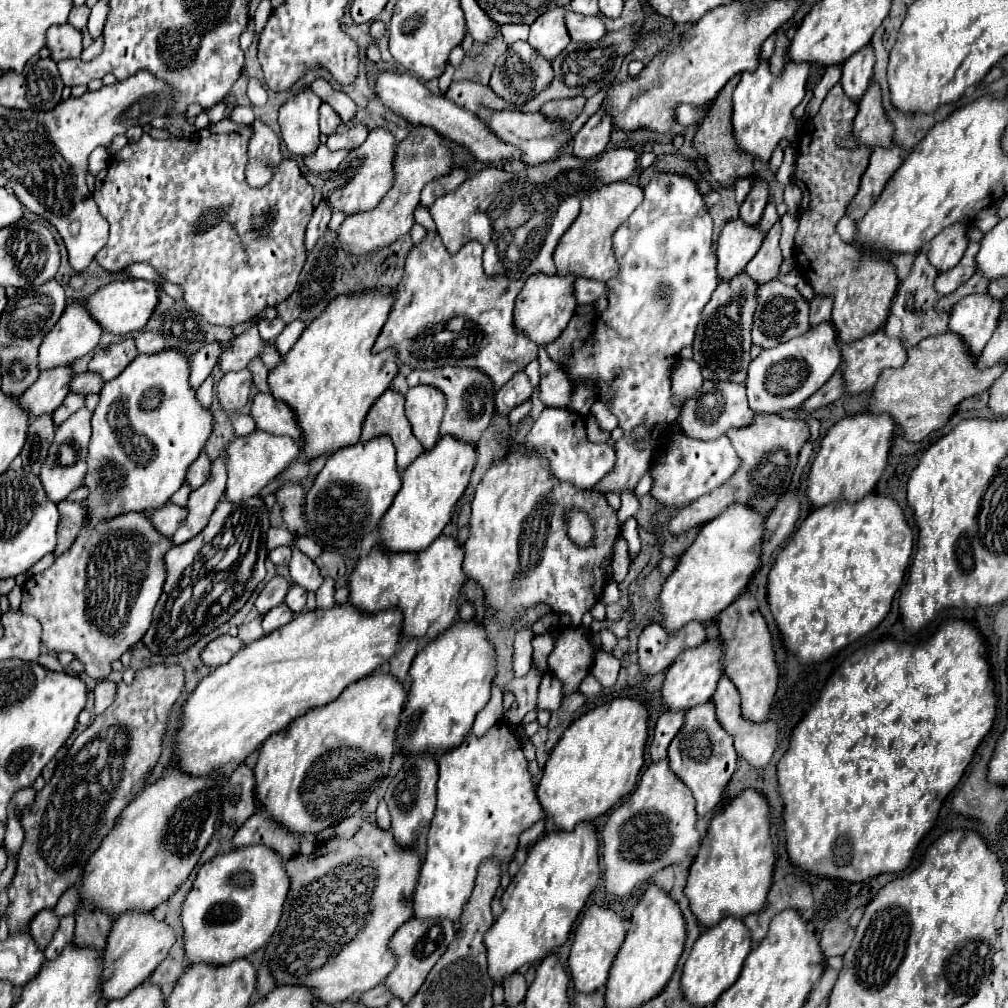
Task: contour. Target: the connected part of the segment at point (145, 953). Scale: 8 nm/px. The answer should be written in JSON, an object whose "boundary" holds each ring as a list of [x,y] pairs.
{"boundary":[[[129,912],[119,916],[113,924],[113,930],[109,932],[107,946],[101,958],[103,960],[103,972],[101,972],[103,1000],[123,998],[139,984],[143,984],[151,976],[151,972],[163,962],[173,942],[175,942],[173,928],[163,920],[155,920],[153,914],[149,912],[143,914]]]}

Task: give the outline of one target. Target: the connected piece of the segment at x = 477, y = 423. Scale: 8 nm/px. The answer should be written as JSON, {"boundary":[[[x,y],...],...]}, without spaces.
{"boundary":[[[435,368],[435,370],[413,370],[409,374],[409,386],[417,384],[429,384],[435,386],[443,392],[447,410],[445,410],[445,422],[441,424],[441,434],[443,436],[453,436],[459,438],[461,442],[467,442],[471,446],[477,446],[483,430],[489,426],[493,414],[495,414],[495,398],[491,390],[491,380],[473,368]]]}

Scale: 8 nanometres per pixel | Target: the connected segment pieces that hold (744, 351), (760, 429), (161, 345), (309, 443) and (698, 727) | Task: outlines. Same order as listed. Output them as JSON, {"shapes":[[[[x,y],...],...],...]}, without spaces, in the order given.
{"shapes":[[[[741,272],[733,280],[721,282],[707,302],[693,342],[693,360],[701,366],[705,380],[739,384],[745,380],[751,362],[751,316],[757,304],[755,288],[755,280]]],[[[759,414],[759,416],[755,416],[755,422],[751,426],[729,430],[727,438],[731,440],[733,448],[737,450],[739,458],[743,460],[741,468],[717,490],[697,498],[697,502],[693,502],[693,504],[689,502],[689,506],[685,506],[681,510],[677,510],[669,518],[671,534],[683,534],[695,526],[701,526],[701,524],[717,518],[717,514],[721,514],[729,504],[745,504],[745,506],[751,506],[753,510],[757,510],[761,516],[769,516],[773,506],[781,498],[781,494],[791,484],[793,472],[797,466],[797,458],[799,458],[799,450],[809,440],[809,428],[807,428],[805,420],[787,420],[777,414]]],[[[141,332],[137,334],[135,342],[139,354],[157,354],[165,350],[165,338],[161,338],[161,334],[157,332]]],[[[377,290],[335,298],[333,304],[305,328],[293,350],[269,370],[267,382],[271,394],[297,410],[297,422],[301,422],[301,432],[305,434],[305,442],[301,444],[301,456],[305,460],[315,460],[357,444],[369,408],[395,378],[399,370],[395,350],[391,348],[381,354],[371,352],[391,304],[391,294]]],[[[713,702],[699,704],[685,712],[685,722],[669,746],[669,766],[693,790],[699,818],[711,814],[721,802],[723,790],[729,784],[737,766],[733,738],[729,738],[729,734],[717,722]]]]}

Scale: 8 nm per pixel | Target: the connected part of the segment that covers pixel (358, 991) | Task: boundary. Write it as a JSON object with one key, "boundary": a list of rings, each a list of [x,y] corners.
{"boundary":[[[363,824],[357,834],[349,840],[343,840],[343,838],[333,838],[325,844],[321,844],[313,854],[309,856],[295,856],[291,860],[285,862],[285,870],[289,874],[289,880],[291,880],[291,886],[289,886],[289,892],[287,892],[287,900],[283,904],[283,914],[281,914],[281,920],[279,920],[279,926],[277,930],[273,932],[269,944],[265,946],[265,956],[263,956],[263,962],[265,966],[269,966],[269,972],[271,976],[275,978],[277,984],[299,984],[299,986],[307,986],[313,990],[313,996],[321,1002],[327,1002],[327,1004],[339,1004],[343,1000],[351,1000],[353,996],[361,996],[363,992],[375,988],[377,984],[381,984],[387,974],[395,968],[395,958],[393,958],[393,952],[387,948],[387,942],[389,938],[395,934],[395,930],[399,926],[403,926],[409,918],[413,918],[413,890],[417,886],[417,876],[419,876],[419,868],[421,868],[421,860],[419,860],[419,854],[417,850],[401,850],[395,842],[393,842],[393,834],[391,832],[385,832],[381,830],[379,826],[373,826],[373,824]]]}

